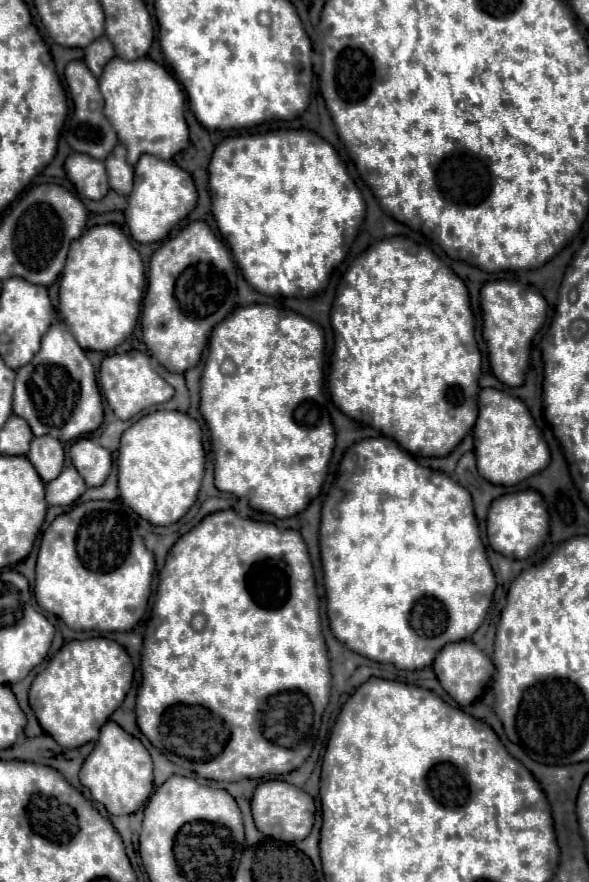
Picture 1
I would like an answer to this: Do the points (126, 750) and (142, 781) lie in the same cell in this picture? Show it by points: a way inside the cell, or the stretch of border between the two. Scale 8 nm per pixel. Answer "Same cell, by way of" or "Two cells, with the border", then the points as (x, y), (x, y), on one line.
Same cell, by way of (121, 762), (142, 780)

